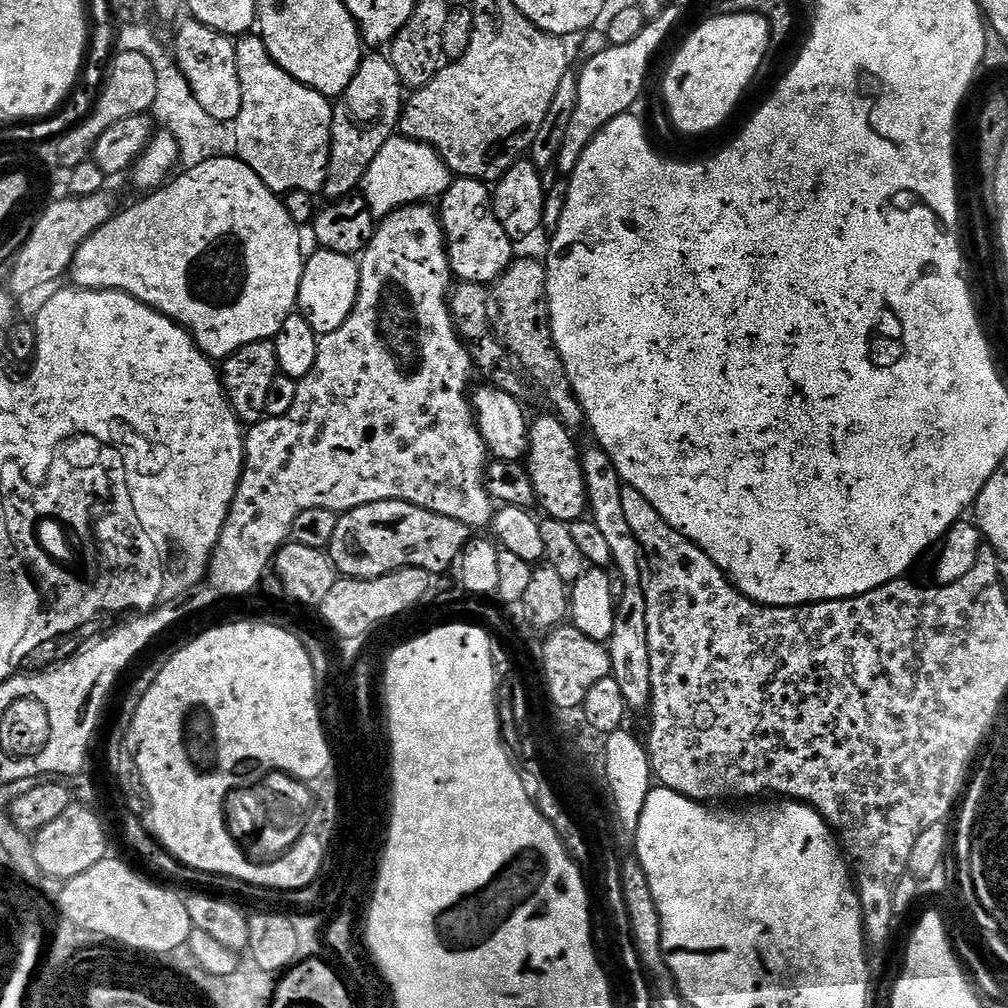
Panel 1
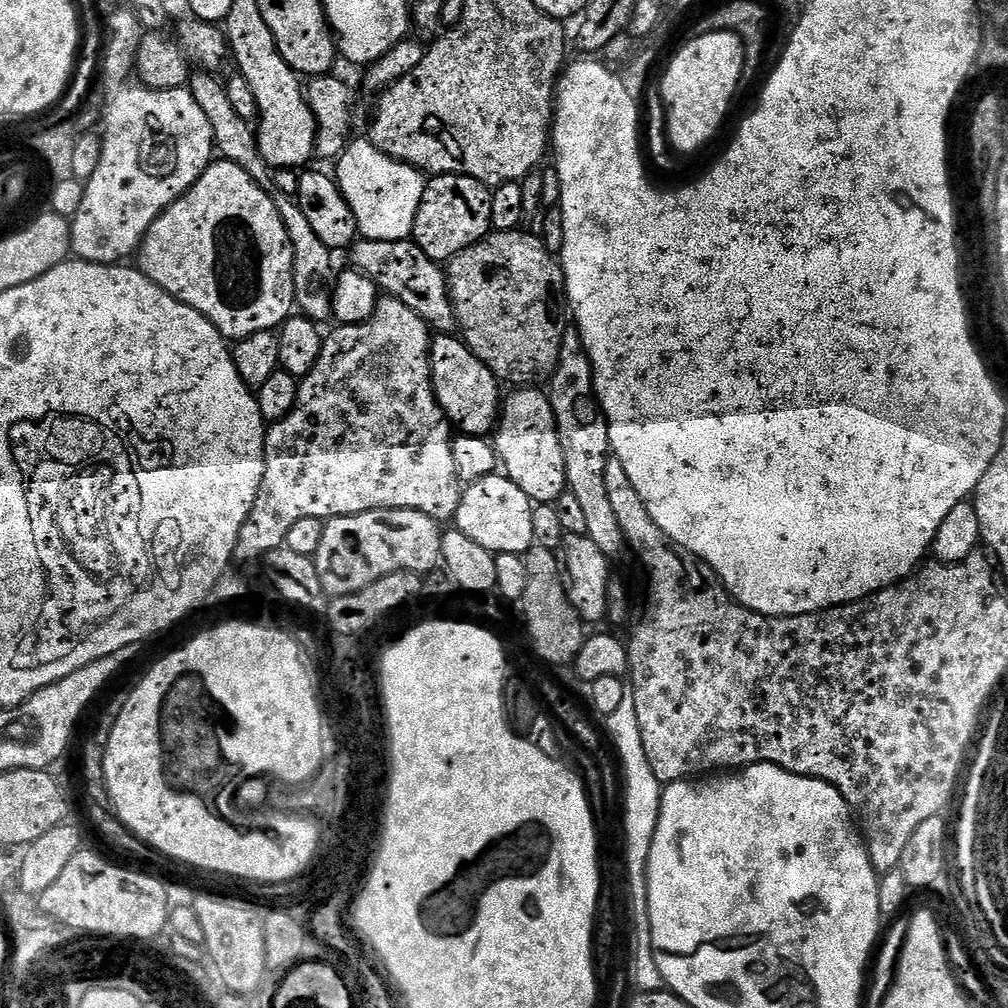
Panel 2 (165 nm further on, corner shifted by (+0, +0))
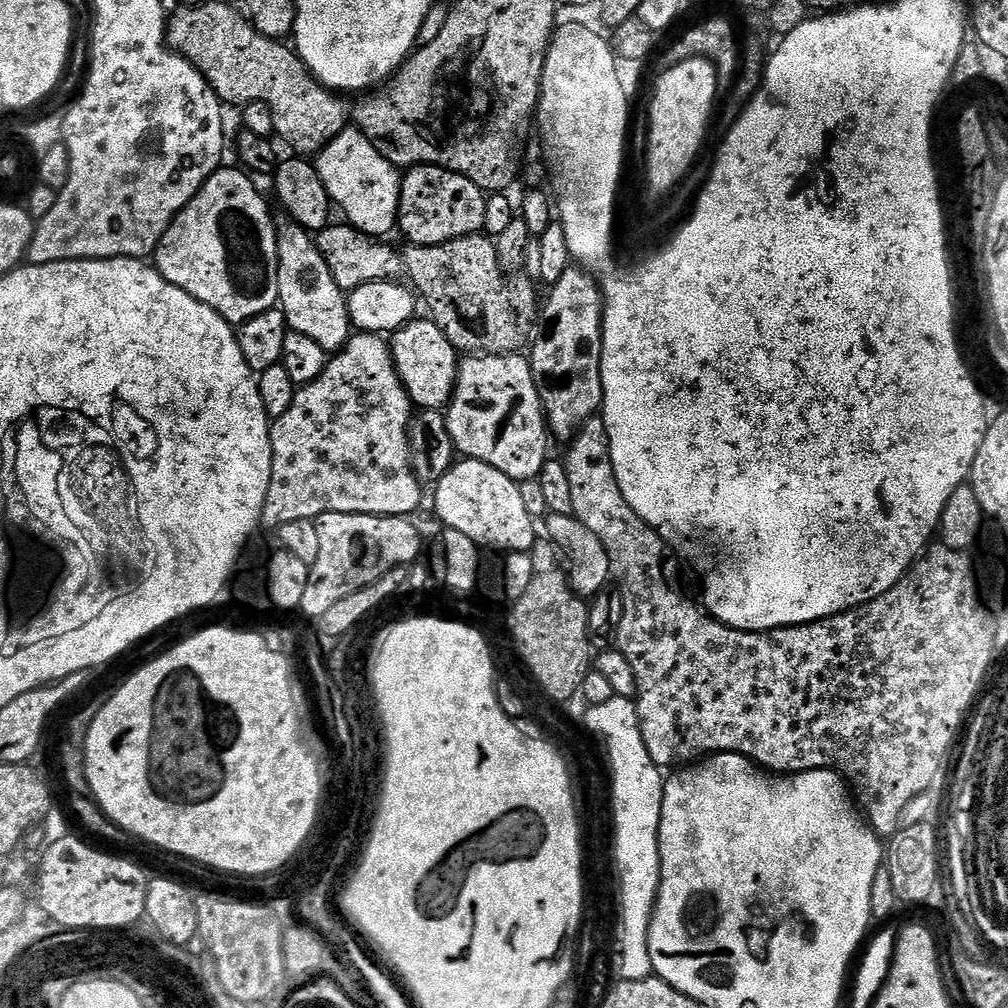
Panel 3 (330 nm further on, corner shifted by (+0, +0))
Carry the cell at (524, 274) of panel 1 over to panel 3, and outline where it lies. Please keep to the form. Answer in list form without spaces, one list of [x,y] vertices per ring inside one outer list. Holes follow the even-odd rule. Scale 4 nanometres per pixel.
[[[487,235],[463,236],[460,240],[451,240],[445,244],[408,246],[408,249],[403,249],[402,255],[404,272],[412,279],[411,287],[418,293],[419,299],[423,303],[424,300],[428,303],[427,315],[440,327],[442,334],[446,334],[446,338],[450,338],[457,353],[507,356],[519,353],[523,349],[520,347],[524,343],[524,347],[529,343],[538,324],[536,292],[524,274],[506,278],[500,267],[495,243]]]

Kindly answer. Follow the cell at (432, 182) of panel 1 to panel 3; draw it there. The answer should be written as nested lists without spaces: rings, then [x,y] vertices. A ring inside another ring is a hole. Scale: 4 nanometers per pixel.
[[[349,126],[315,157],[314,163],[322,182],[337,209],[344,211],[343,219],[359,232],[373,238],[387,237],[391,228],[395,229],[400,215],[401,169],[390,163],[363,132]]]

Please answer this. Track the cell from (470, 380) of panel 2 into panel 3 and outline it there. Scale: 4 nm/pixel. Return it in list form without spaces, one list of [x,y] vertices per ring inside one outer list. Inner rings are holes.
[[[413,318],[403,328],[391,333],[392,357],[413,405],[420,410],[440,410],[451,401],[456,390],[458,353],[450,338],[442,334],[431,318],[420,319]]]

